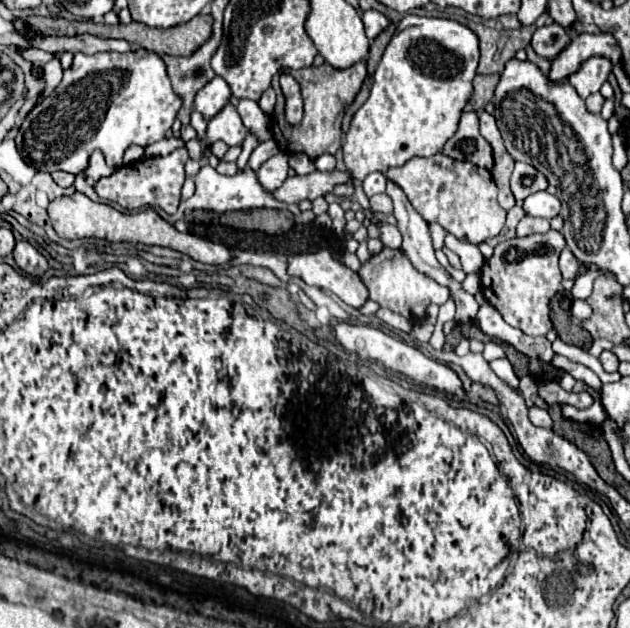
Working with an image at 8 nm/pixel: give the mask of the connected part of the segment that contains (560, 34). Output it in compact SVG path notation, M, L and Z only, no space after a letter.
M552 23L552 25L548 25L548 27L536 29L536 33L534 33L534 37L532 37L532 49L534 49L540 57L552 61L554 57L558 57L558 53L562 53L562 49L566 49L566 45L568 45L570 41L572 41L572 39L570 39L570 35L566 33L566 29L564 29L562 25L558 25L558 23Z

